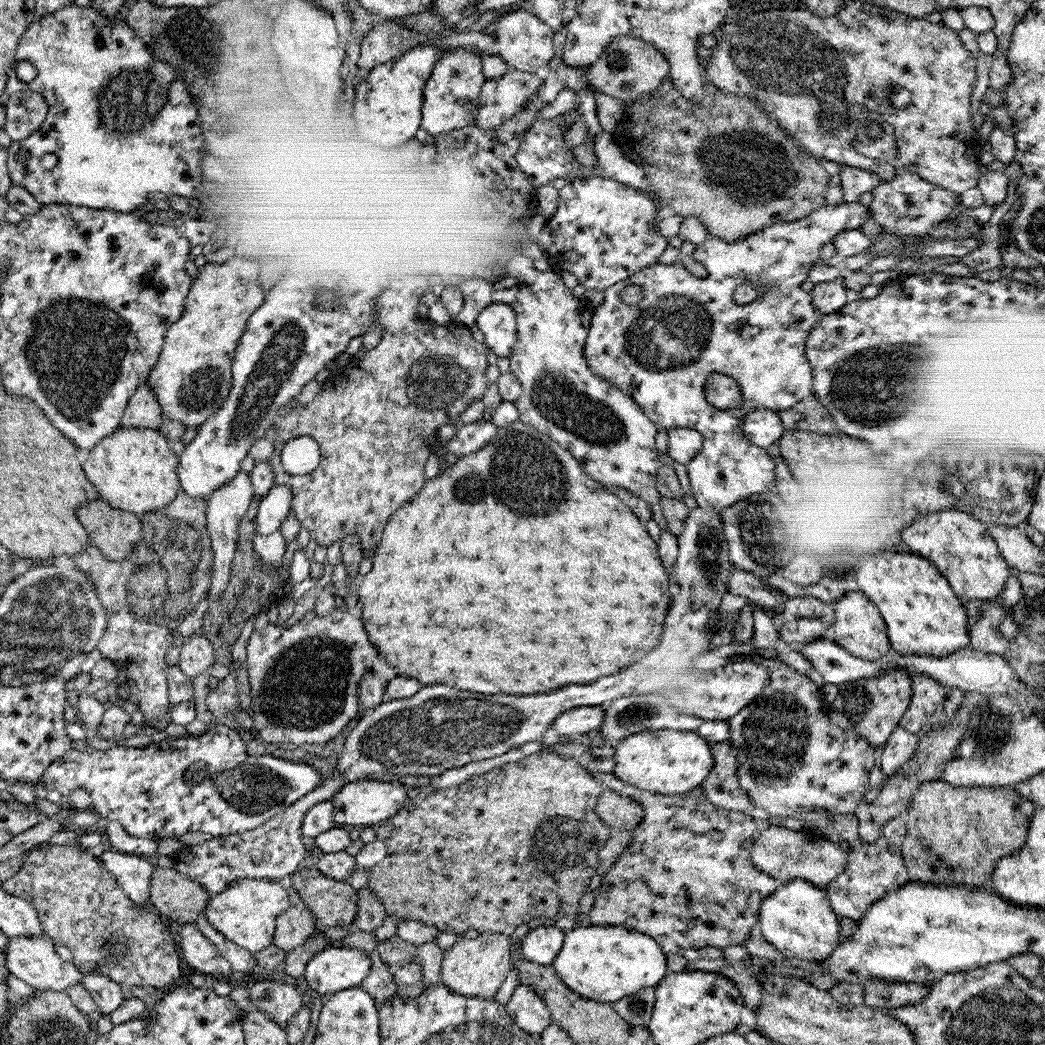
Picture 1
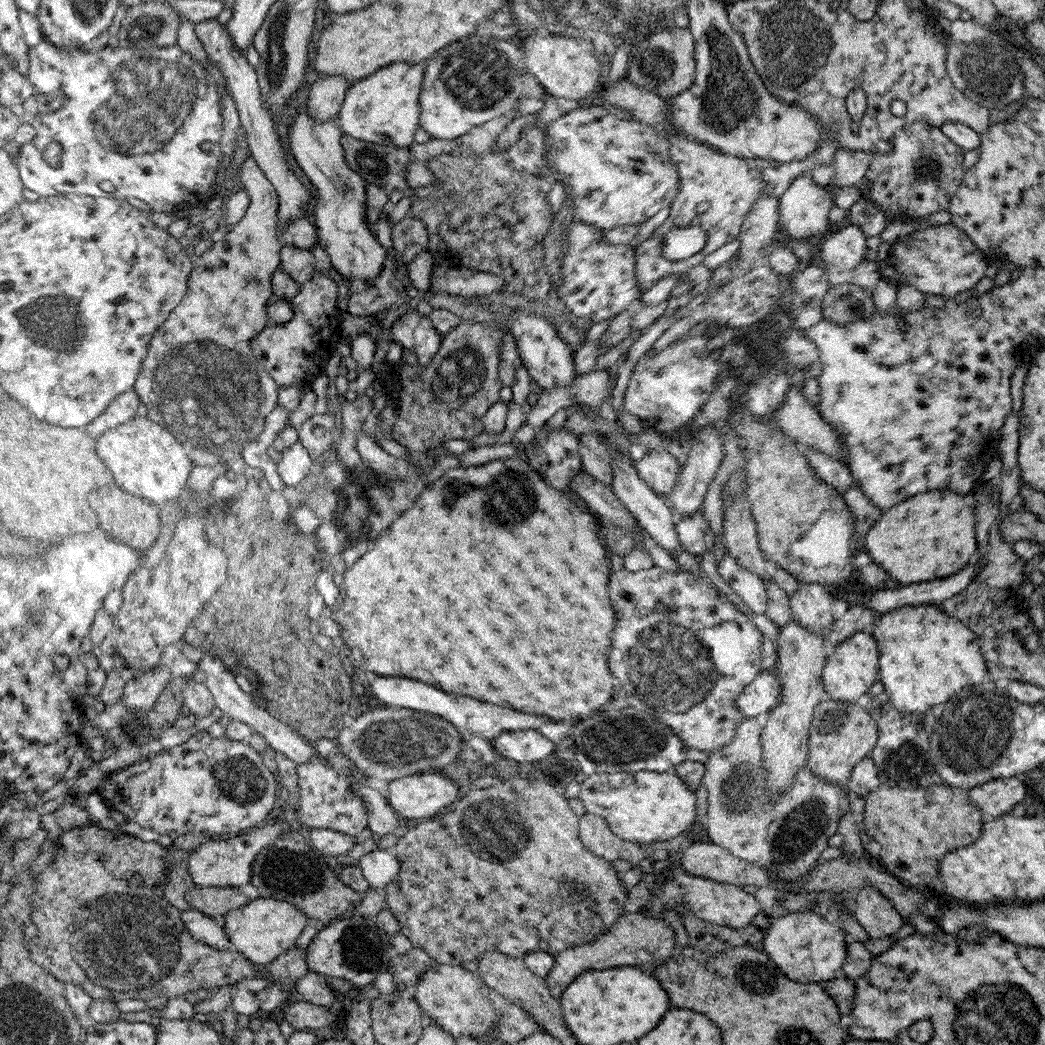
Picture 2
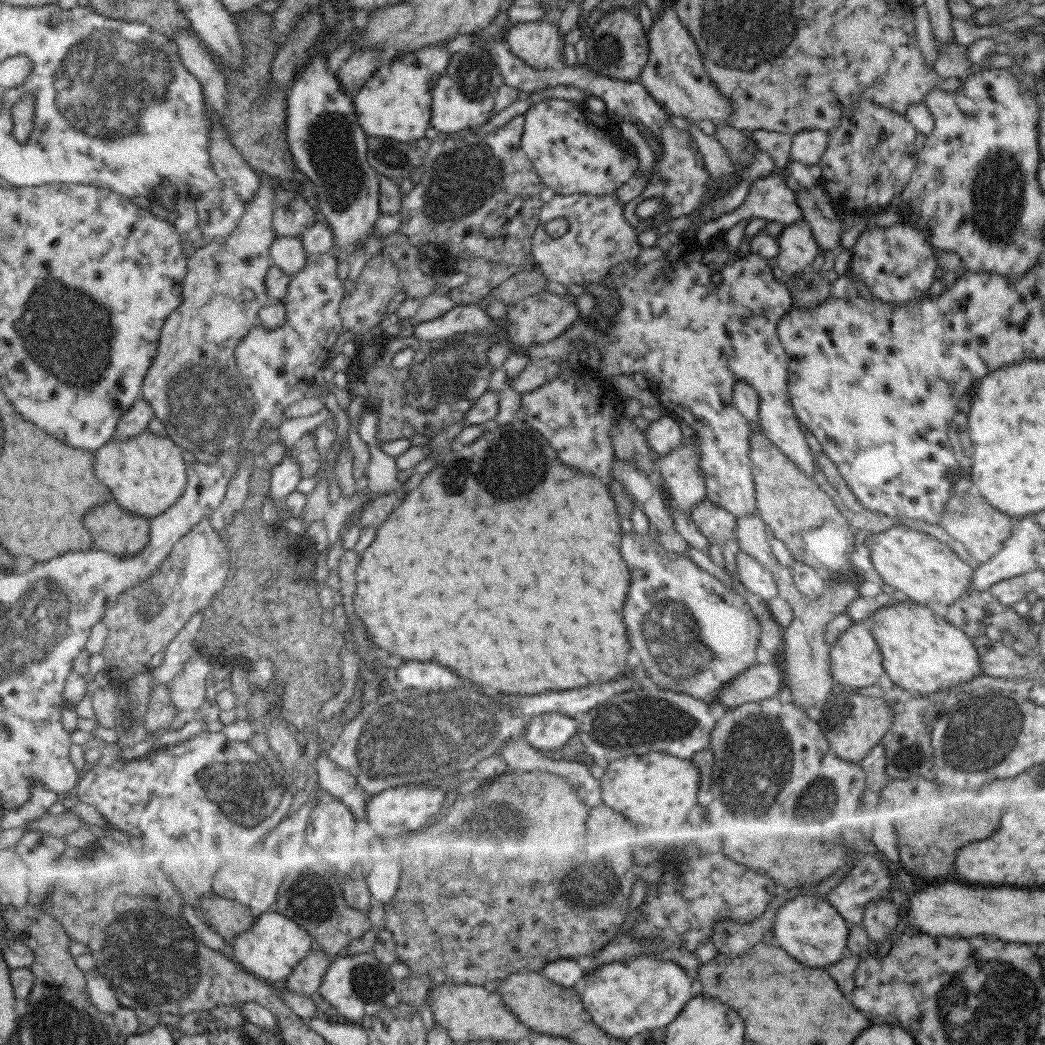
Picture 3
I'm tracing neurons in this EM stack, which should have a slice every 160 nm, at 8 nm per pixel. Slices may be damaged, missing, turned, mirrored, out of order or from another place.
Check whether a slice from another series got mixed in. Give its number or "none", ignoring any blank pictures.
none

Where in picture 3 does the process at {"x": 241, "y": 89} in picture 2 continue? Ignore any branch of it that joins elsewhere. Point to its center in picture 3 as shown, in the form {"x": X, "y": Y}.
{"x": 216, "y": 26}

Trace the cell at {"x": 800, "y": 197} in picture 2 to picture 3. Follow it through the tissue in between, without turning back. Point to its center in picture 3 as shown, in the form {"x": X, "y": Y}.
{"x": 773, "y": 198}

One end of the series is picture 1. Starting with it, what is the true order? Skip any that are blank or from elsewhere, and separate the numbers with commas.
1, 3, 2

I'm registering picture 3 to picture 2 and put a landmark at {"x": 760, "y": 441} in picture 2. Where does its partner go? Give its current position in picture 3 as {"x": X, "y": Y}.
{"x": 748, "y": 429}

